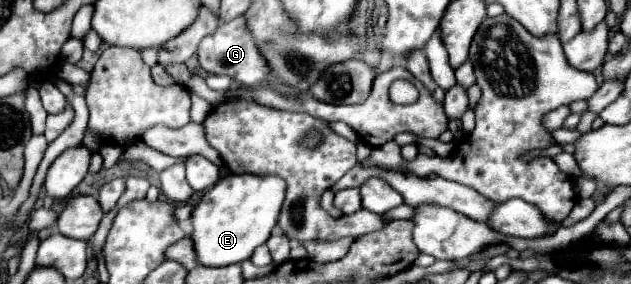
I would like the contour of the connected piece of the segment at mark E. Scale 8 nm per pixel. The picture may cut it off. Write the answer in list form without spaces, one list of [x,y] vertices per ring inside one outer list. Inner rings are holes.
[[[229,174],[203,194],[191,212],[193,248],[197,264],[209,268],[223,268],[241,264],[251,258],[257,246],[265,244],[285,198],[285,182],[277,176],[237,176]]]

